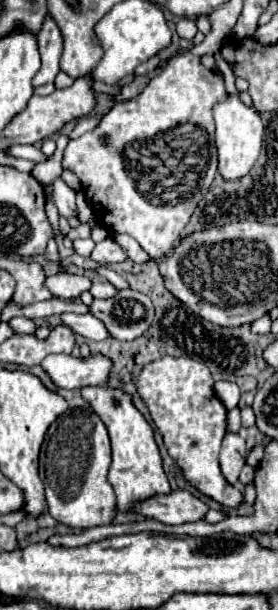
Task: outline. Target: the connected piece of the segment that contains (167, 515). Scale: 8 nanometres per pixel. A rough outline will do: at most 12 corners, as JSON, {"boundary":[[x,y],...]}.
{"boundary":[[188,491],[154,495],[136,513],[180,525],[204,519],[208,505]]}

